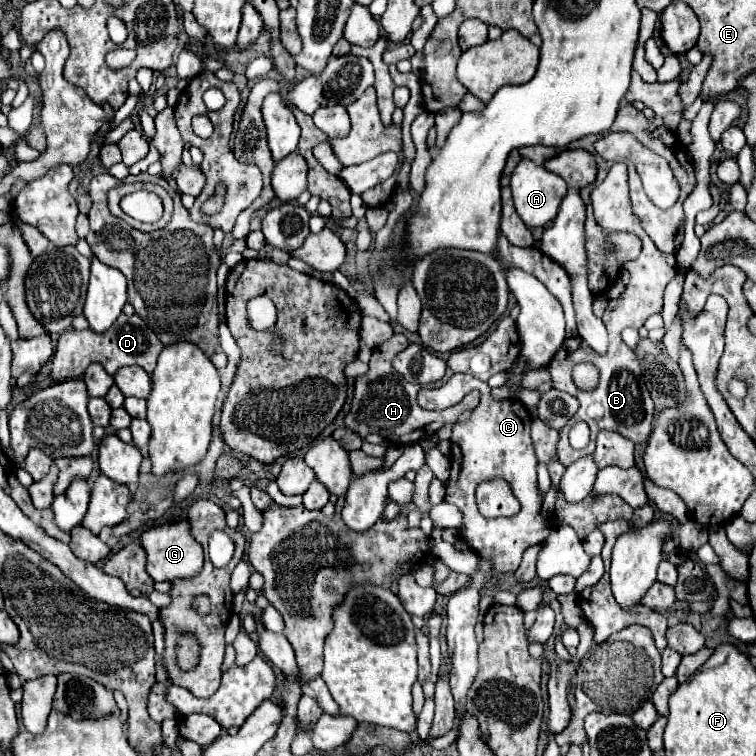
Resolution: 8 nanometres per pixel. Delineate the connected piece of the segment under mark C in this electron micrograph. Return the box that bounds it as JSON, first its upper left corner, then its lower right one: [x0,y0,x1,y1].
[444,393,550,573]

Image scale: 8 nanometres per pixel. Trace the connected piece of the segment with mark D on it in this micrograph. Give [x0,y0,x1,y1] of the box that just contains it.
[50,313,164,381]

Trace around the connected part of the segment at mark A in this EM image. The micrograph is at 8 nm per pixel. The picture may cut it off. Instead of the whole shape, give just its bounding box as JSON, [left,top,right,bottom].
[510,159,568,227]

